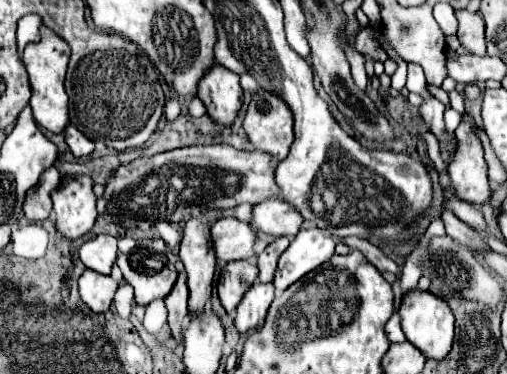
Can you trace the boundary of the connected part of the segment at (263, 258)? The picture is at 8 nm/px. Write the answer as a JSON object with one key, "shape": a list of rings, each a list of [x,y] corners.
{"shape":[[[279,237],[275,239],[271,245],[265,247],[265,251],[257,257],[257,267],[259,267],[259,281],[261,283],[271,283],[275,277],[275,269],[277,269],[277,259],[279,255],[289,247],[289,239],[287,237]]]}

